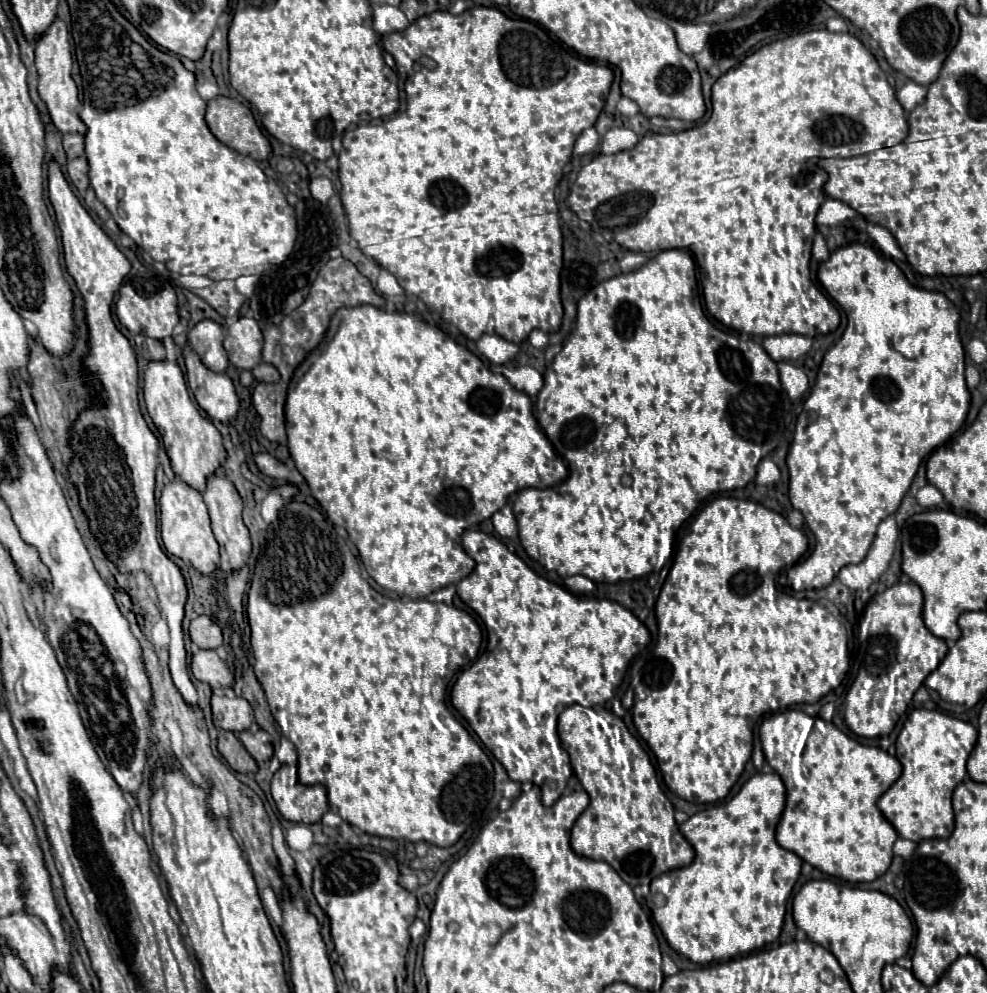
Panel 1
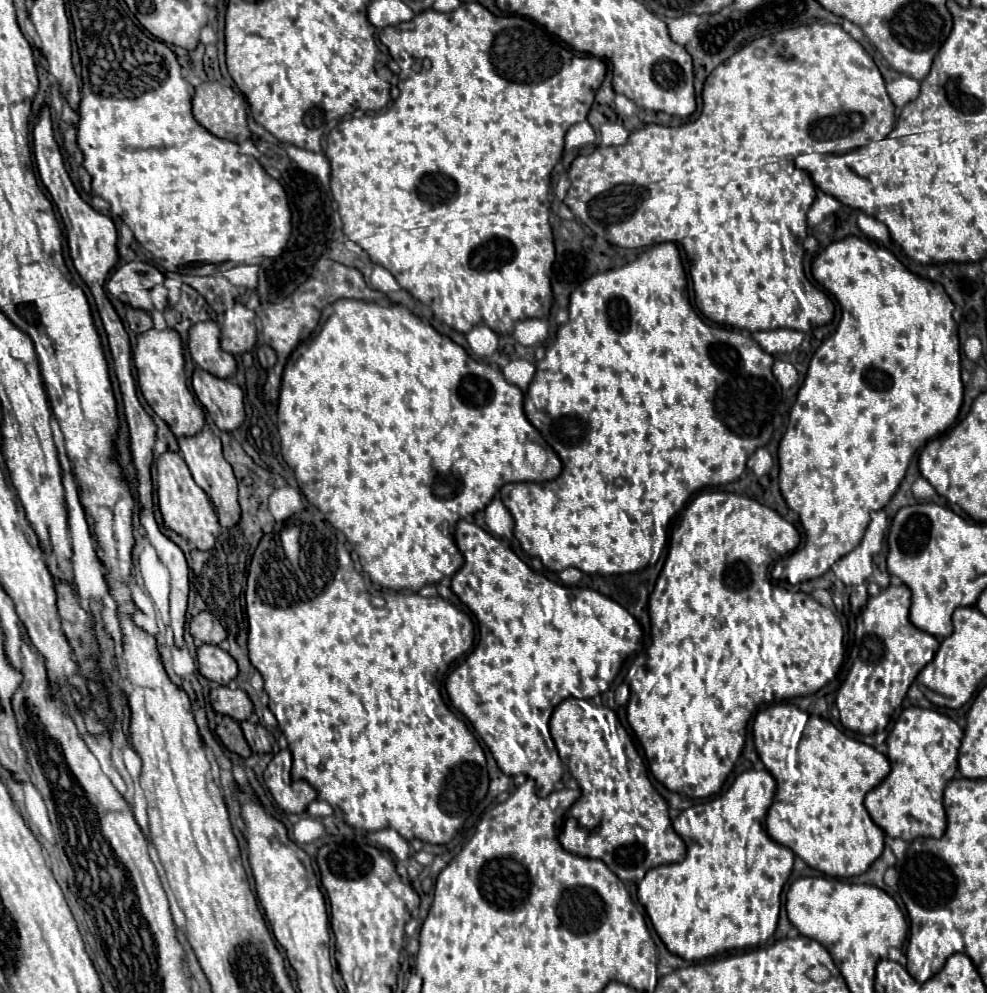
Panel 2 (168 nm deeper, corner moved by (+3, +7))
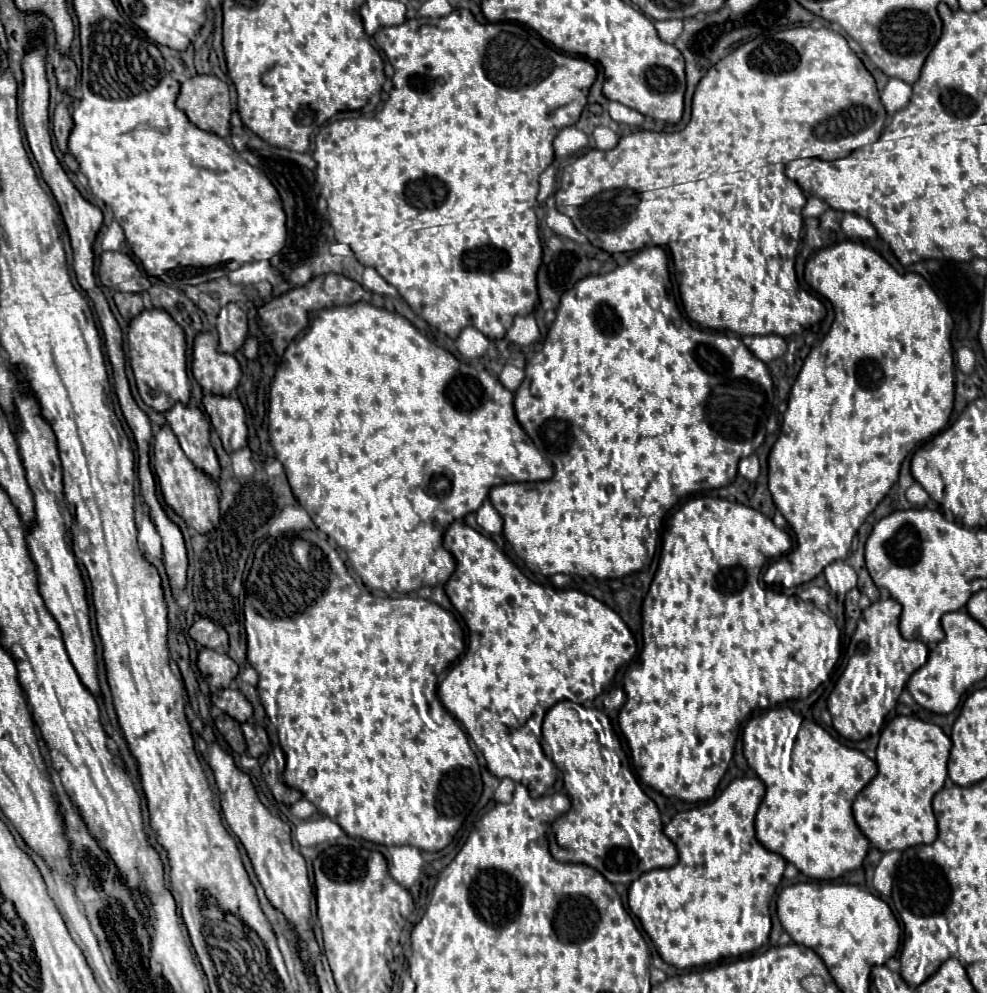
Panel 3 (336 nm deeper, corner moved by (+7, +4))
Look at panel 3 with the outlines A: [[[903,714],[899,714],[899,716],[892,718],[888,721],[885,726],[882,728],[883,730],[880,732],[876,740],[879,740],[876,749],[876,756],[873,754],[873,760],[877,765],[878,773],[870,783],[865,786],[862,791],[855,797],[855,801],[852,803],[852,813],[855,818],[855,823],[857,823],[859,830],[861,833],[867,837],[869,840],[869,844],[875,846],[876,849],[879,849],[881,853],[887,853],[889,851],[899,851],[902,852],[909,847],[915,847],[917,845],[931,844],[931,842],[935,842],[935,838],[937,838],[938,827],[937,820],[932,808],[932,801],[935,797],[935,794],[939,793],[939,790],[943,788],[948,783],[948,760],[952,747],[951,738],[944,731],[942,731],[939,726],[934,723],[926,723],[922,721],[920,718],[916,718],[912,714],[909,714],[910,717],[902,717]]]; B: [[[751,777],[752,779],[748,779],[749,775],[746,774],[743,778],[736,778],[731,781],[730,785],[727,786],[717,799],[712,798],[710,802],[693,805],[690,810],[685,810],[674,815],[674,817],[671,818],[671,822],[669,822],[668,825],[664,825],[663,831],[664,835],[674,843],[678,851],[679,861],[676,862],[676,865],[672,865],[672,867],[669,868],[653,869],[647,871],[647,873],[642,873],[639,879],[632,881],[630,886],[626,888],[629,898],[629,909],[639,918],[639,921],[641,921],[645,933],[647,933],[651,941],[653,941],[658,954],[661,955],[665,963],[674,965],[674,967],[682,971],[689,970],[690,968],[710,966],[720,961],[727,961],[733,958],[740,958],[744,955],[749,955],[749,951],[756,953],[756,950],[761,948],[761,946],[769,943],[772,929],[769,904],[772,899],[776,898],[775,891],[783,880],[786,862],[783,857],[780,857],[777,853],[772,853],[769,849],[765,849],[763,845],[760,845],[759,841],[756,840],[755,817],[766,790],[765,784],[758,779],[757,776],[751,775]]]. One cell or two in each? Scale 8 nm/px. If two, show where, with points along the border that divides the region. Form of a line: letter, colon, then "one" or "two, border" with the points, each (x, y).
A: one
B: one

